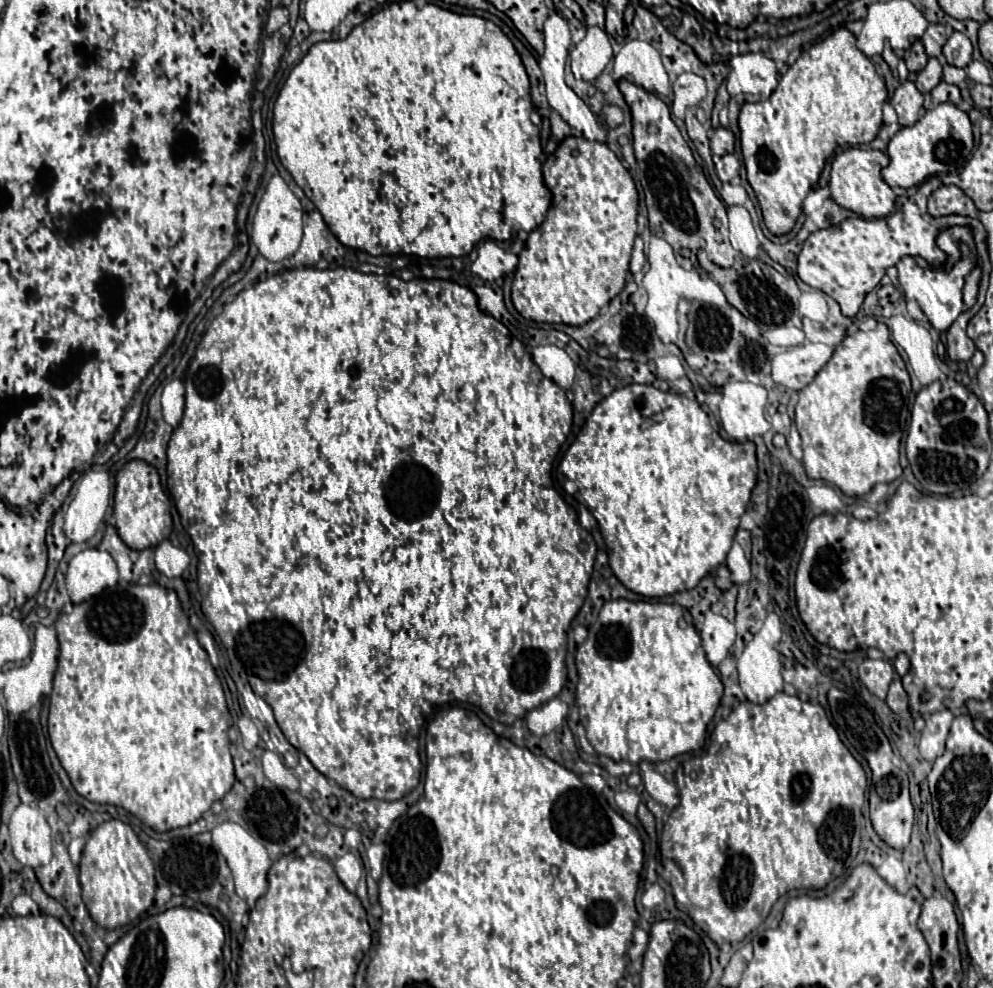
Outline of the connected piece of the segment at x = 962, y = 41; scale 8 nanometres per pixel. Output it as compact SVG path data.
M954 31L952 37L944 45L944 57L946 57L948 65L966 67L972 61L972 43L970 43L970 39L964 33Z

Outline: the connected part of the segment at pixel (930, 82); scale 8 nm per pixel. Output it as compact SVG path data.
M936 57L928 59L928 65L918 73L916 79L916 87L920 93L930 93L942 79L942 65Z

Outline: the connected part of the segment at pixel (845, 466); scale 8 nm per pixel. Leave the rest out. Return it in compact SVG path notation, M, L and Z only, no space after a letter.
M878 323L876 329L872 331L858 331L856 335L848 335L836 349L834 349L834 355L832 359L822 367L822 371L816 375L816 379L804 387L800 393L798 393L798 405L796 405L796 417L794 417L794 423L798 427L798 433L802 437L802 451L804 451L804 457L802 457L802 463L804 463L804 469L806 469L806 475L810 479L824 479L826 483L838 487L844 495L848 497L856 497L856 495L864 495L868 493L876 483L892 483L894 479L898 479L902 475L902 467L898 463L898 449L900 449L900 442L902 439L902 431L906 429L906 421L908 421L908 395L910 395L910 375L904 367L904 361L898 353L898 349L894 347L894 343L890 341L890 335L888 335L888 327L884 323Z

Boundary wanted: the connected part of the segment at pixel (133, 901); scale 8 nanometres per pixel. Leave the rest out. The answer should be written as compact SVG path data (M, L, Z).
M110 819L98 825L86 841L80 861L80 887L90 917L104 929L116 929L138 919L152 903L156 891L155 865L128 823Z

